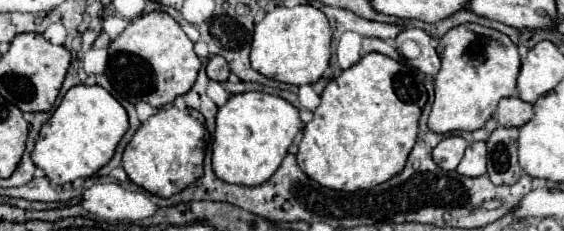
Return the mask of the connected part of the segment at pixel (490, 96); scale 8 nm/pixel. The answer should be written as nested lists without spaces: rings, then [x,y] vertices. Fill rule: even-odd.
[[[462,24],[448,30],[438,44],[442,60],[440,72],[434,76],[434,104],[428,126],[446,134],[456,130],[478,130],[494,114],[496,104],[504,96],[514,96],[516,76],[520,72],[520,54],[516,44],[502,32],[480,24]]]

